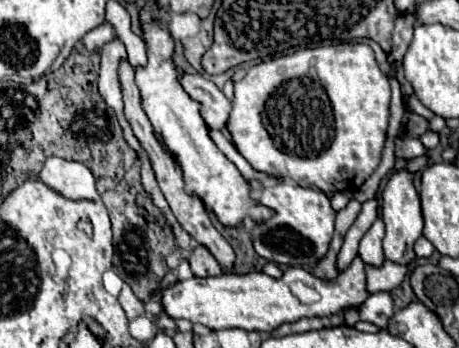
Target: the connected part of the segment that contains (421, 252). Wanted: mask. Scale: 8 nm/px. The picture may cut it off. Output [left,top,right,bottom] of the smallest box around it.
[415,236,433,258]

